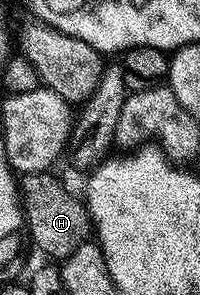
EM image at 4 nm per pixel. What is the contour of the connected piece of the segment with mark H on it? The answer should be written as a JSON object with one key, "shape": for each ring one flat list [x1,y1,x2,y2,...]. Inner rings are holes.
{"shape":[[25,174,19,180,19,197,23,213,23,224,27,236,37,243,41,252,54,256,54,261,64,261,80,244,86,243,91,236,91,221,89,209,85,207,84,199,72,196,65,188,49,181,45,174]]}

